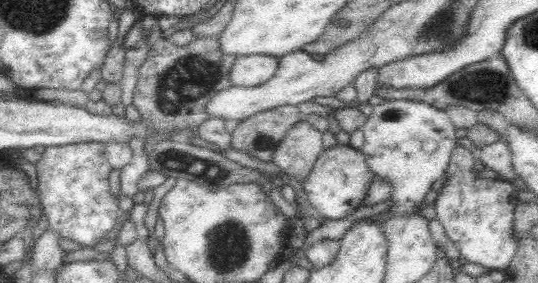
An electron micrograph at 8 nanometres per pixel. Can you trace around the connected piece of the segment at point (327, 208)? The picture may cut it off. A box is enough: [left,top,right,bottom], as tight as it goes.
[304,143,373,220]

